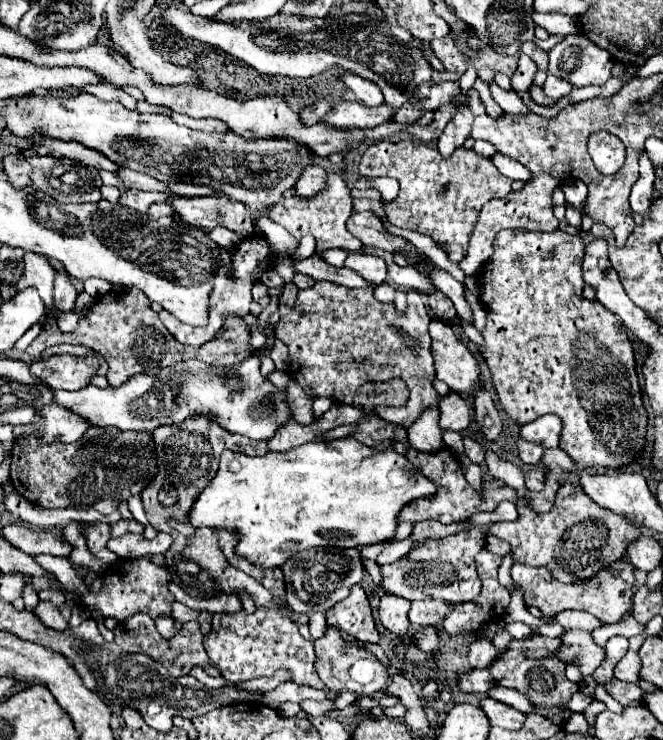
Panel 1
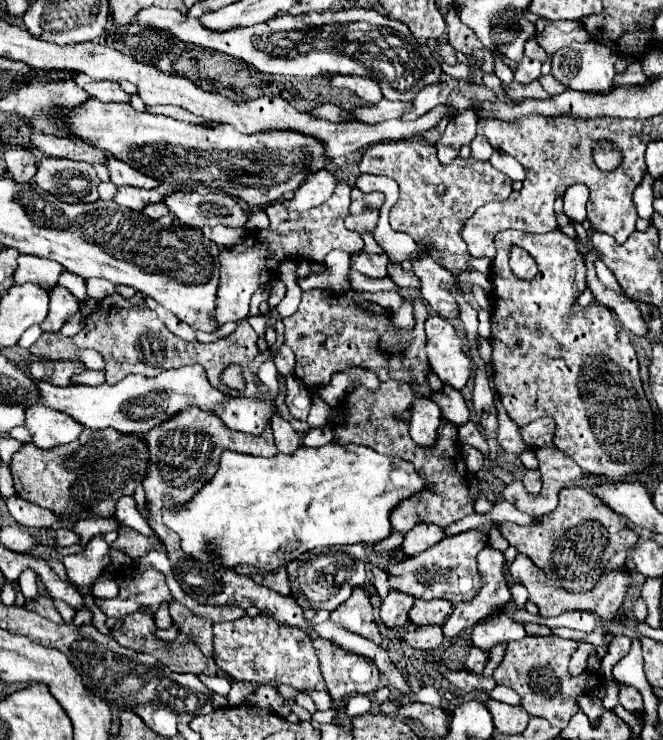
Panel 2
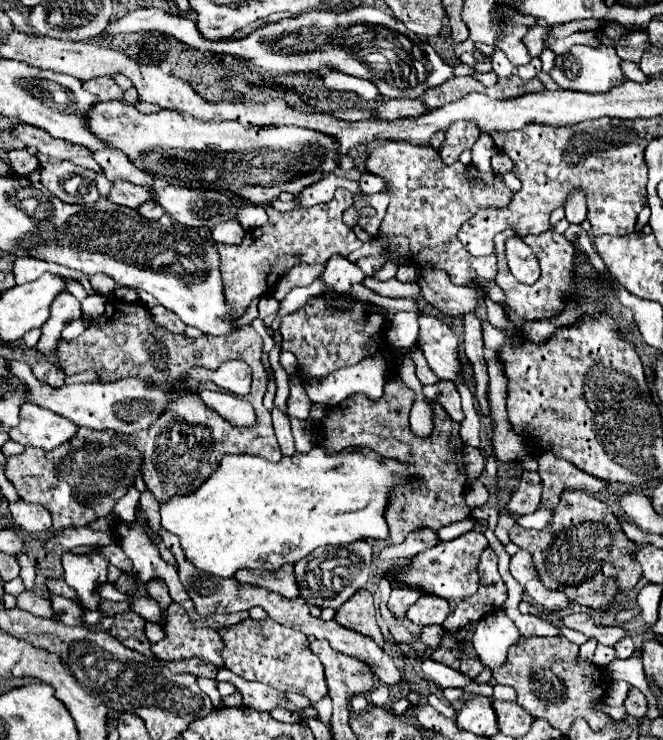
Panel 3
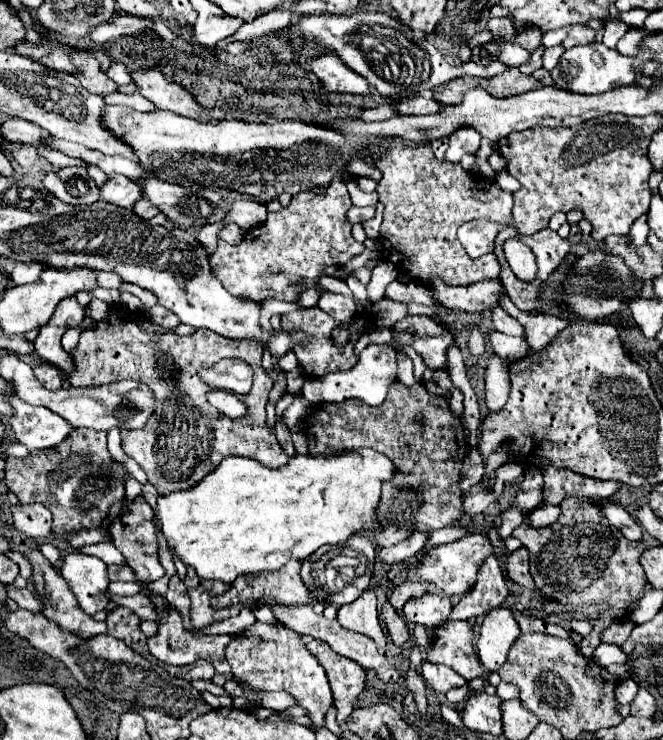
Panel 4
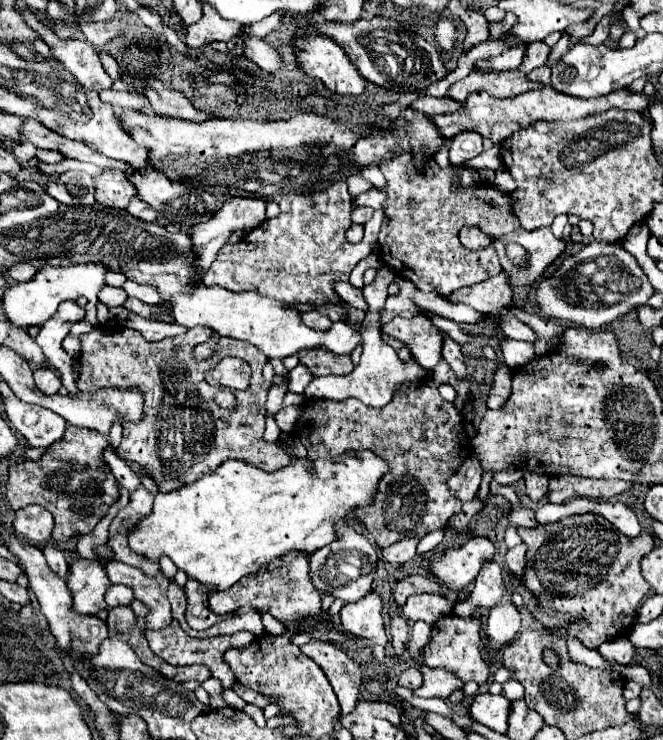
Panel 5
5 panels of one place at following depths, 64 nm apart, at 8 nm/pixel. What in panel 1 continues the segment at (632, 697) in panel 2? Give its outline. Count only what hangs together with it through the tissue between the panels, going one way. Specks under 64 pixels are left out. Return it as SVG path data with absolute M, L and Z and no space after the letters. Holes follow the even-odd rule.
M612 680L606 684L606 690L608 694L620 702L624 708L632 706L634 702L640 702L642 700L642 688L638 684L628 684L628 682L620 682L620 680Z

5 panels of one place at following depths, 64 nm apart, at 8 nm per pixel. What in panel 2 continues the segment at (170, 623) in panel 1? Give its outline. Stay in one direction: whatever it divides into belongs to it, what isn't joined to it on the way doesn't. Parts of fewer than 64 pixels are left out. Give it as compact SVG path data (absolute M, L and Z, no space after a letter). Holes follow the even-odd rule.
M160 606L154 614L154 620L156 620L156 626L158 628L170 628L172 626L172 618L168 614L168 606Z

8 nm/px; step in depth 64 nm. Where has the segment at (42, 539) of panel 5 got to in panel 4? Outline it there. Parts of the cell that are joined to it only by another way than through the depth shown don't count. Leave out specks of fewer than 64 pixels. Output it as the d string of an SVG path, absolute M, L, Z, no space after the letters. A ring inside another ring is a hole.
M16 504L12 506L14 526L30 538L46 538L52 528L52 514L42 504Z

